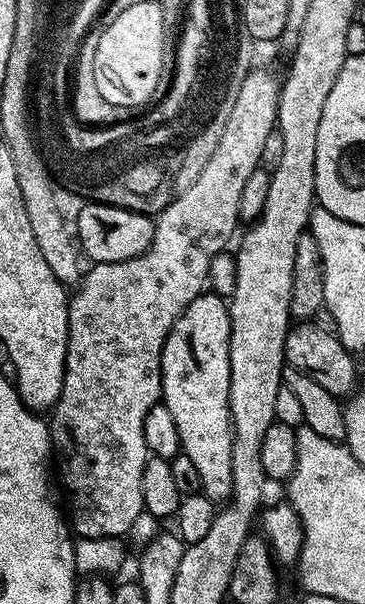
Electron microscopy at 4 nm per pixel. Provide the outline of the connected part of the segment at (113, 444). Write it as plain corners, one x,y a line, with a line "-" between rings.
252,69
245,76
245,80
235,90
236,100
234,101
233,112
226,121
225,130
221,135
220,144
217,150
209,159
209,164
198,177
197,182
191,188
178,192
172,197
171,203
160,211
154,219
155,239
152,240
150,248
141,256
121,260
120,262
96,262
82,275
78,283
79,291
70,295
67,304
67,359
65,360
65,372
63,373
63,387
61,396
55,401
55,405
49,414
49,429
51,431
51,444
53,447
53,458
57,463
57,474
63,477
63,486
71,493
71,514
69,510
69,525
79,538
123,538
130,535
131,525
137,520
139,514
144,513
143,493
141,492
141,476
148,460
147,445
143,435
145,424
145,412
157,405
157,396
163,393
163,345
173,328
173,324
185,312
187,305
204,293
209,282
211,273
211,261
213,256
224,253
228,249
227,241
235,234
235,226
240,225
239,205
241,204
241,188
245,188
249,176
253,176
255,170
261,166
261,152
265,152
265,140
269,132
277,128
277,115
279,113
279,88
281,85
280,75
275,75
271,70

